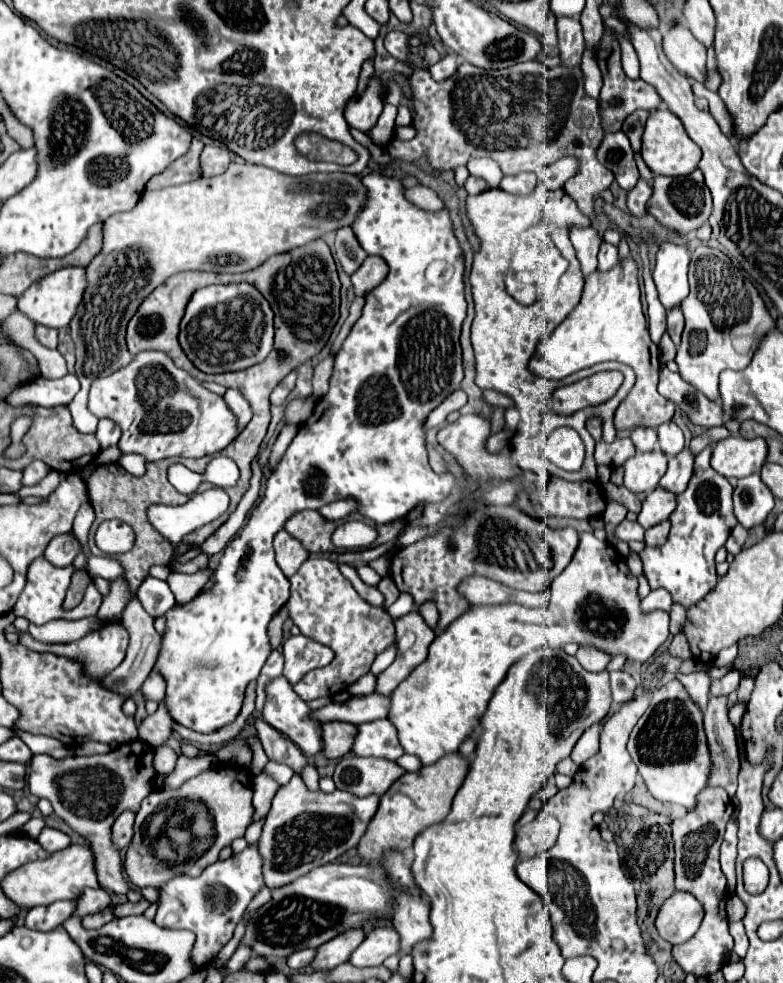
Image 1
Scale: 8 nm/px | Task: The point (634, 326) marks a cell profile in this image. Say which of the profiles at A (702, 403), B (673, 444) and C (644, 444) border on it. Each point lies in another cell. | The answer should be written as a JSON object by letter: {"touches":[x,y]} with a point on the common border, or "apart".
{"A":{"touches":[660,393]},"B":{"touches":[663,423]},"C":{"touches":[643,426]}}

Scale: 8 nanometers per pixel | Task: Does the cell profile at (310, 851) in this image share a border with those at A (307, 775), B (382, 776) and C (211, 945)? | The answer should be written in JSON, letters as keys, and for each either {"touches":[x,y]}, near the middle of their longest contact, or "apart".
{"A":{"touches":[306,785]},"B":{"touches":[357,795]},"C":{"touches":[261,865]}}

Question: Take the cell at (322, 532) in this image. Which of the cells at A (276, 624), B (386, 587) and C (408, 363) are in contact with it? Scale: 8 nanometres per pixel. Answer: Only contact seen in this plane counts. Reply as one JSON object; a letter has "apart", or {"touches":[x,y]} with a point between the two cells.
{"A":"apart","B":"apart","C":{"touches":[299,511]}}

